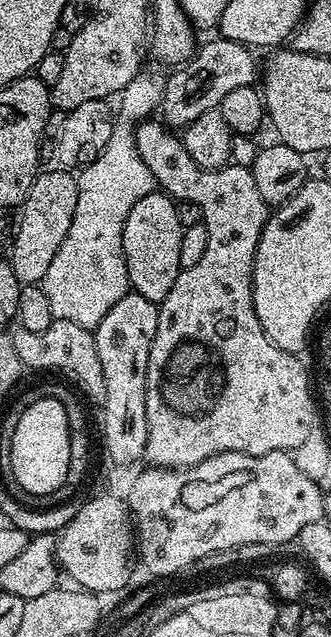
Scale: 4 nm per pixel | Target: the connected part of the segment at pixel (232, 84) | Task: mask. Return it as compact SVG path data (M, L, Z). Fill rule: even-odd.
M215 38L199 45L191 58L169 75L164 97L158 109L163 123L172 130L183 130L206 110L219 108L222 98L238 86L253 86L256 80L256 60L253 49L236 40Z

